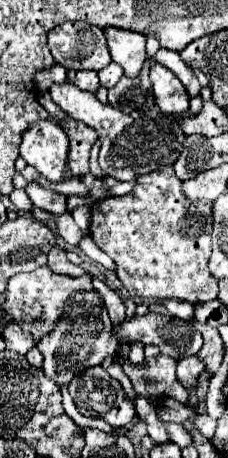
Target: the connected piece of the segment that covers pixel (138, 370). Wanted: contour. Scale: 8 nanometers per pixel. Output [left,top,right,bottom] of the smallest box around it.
[120,354,188,403]

